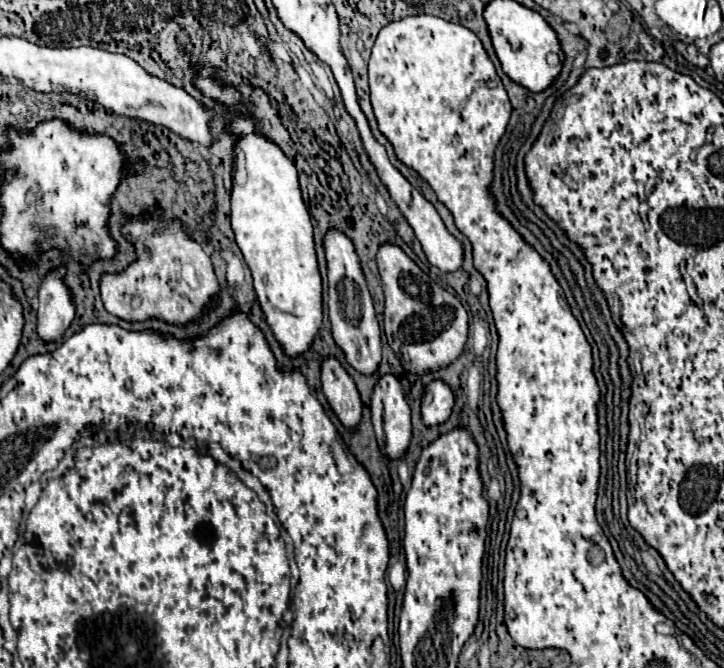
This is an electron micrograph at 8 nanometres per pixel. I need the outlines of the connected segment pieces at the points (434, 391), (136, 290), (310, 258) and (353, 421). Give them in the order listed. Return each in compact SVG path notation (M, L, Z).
M436 380L428 384L426 394L422 398L422 422L428 428L444 424L452 414L452 406L454 406L454 396L444 382Z
M156 210L132 220L122 232L136 244L138 260L118 276L102 276L102 302L110 314L124 322L162 320L172 326L188 326L190 322L200 320L208 306L216 304L220 284L212 270L210 256L204 252L202 244L188 236L178 220L166 222L162 220L160 210Z
M234 114L232 130L242 134L234 150L232 230L248 264L266 324L288 358L310 350L322 324L322 276L316 262L312 222L298 186L298 172L284 152L254 132L256 120Z
M328 358L322 364L322 388L330 408L340 418L344 428L356 430L362 420L360 394L348 372L334 358Z

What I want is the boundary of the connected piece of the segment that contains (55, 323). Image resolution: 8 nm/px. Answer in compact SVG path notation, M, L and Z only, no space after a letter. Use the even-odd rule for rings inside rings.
M64 270L48 274L40 286L36 332L44 344L60 340L74 318L74 304L62 282L62 274Z

